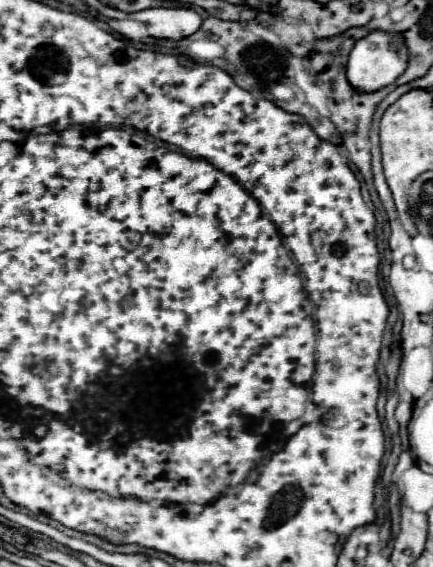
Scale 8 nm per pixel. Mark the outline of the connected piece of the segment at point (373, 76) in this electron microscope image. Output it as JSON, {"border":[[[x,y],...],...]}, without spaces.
{"border":[[[371,32],[365,38],[357,40],[347,62],[347,80],[355,92],[377,92],[393,84],[407,70],[407,48],[403,38],[387,32]]]}

